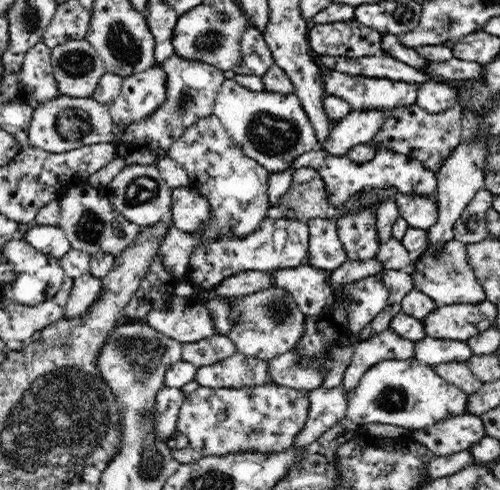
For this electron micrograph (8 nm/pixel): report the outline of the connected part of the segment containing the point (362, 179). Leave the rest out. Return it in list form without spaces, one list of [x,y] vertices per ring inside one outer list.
[[[375,146],[372,160],[365,163],[355,163],[346,155],[334,156],[324,148],[318,151],[310,151],[297,156],[289,169],[279,173],[271,173],[268,179],[267,195],[272,207],[278,206],[292,186],[293,174],[298,168],[313,168],[324,181],[329,192],[329,200],[333,206],[342,206],[350,198],[350,194],[368,188],[395,188],[398,193],[413,192],[420,196],[435,196],[437,194],[437,176],[435,172],[424,167],[420,161],[406,157],[406,155],[394,153],[388,149]]]

